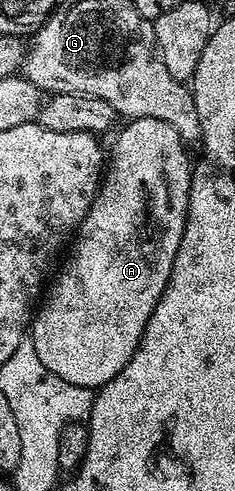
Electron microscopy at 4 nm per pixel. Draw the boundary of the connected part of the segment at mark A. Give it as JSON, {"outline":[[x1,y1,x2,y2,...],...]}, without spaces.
{"outline":[[138,118,129,120,125,125,127,126,114,145,111,159,109,156,108,162,105,164,104,178,98,188,98,194,95,195,84,221,76,228,76,238,73,240,73,243,75,242,74,252,71,253,70,260,63,265,62,272,55,277,54,284,51,285,50,292,47,293,46,300,42,303,42,308,39,311,37,308,32,319,32,338,36,345,36,357,40,357,40,361,44,361,44,365,48,369,52,369,52,373,56,373,56,377,64,377,64,381,68,381,72,385,91,389,103,387,108,381,112,381,116,377,116,373,120,373,120,369,124,369,124,365,137,351,148,317,156,309,170,280,174,258,184,233,188,197,190,196,192,159,186,155,187,148,173,125,160,121,158,118]]}

